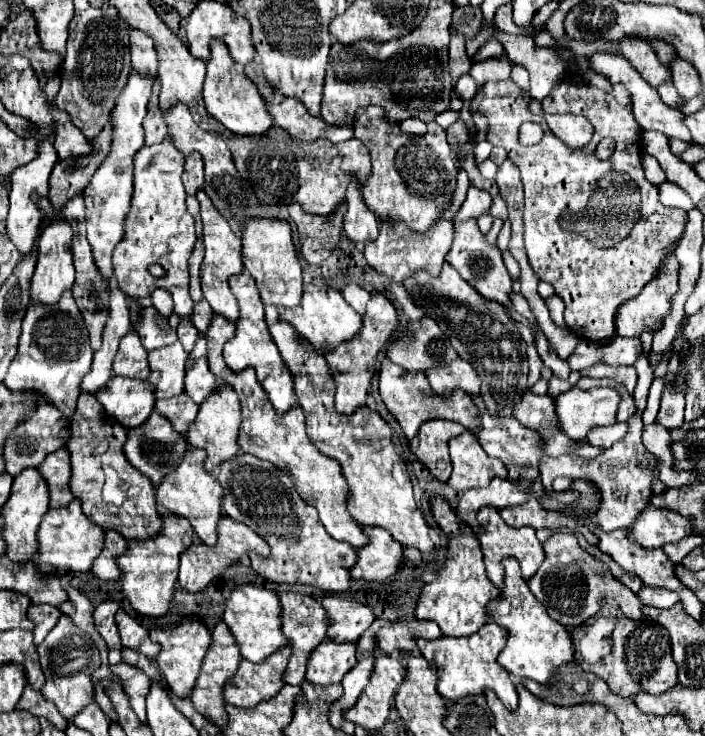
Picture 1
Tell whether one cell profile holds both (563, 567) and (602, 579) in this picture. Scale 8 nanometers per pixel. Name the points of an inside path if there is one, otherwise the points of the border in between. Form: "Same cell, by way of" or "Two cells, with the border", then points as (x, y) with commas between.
Same cell, by way of (585, 567)

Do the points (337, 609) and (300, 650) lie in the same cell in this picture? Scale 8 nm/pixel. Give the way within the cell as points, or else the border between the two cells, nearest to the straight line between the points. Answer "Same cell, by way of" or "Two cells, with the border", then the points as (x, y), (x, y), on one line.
Two cells, with the border (320, 598), (322, 606), (324, 606), (325, 611), (328, 613), (329, 619), (332, 621), (332, 624), (330, 624), (328, 628), (328, 639)

